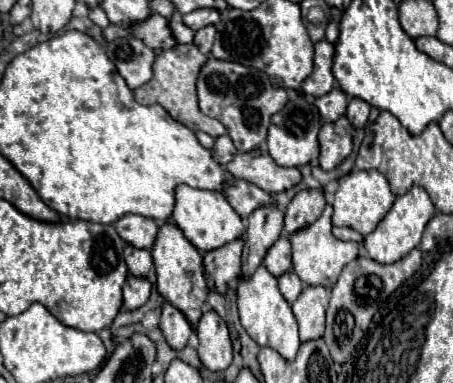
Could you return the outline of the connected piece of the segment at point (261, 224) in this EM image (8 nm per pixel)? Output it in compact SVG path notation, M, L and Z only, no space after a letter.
M277 204L257 208L249 216L245 248L243 248L243 276L251 276L263 262L265 252L275 244L283 232L283 210Z

